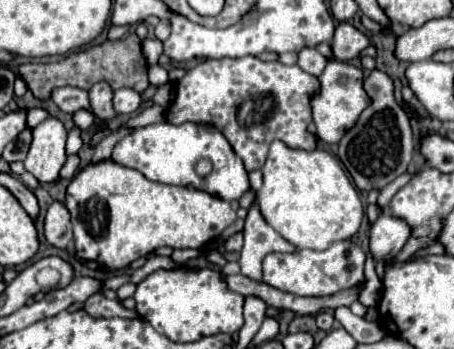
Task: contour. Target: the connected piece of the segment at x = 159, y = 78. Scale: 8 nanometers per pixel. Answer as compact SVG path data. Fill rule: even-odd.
M153 65L153 67L148 68L148 78L151 85L161 86L168 83L169 73L161 65Z

